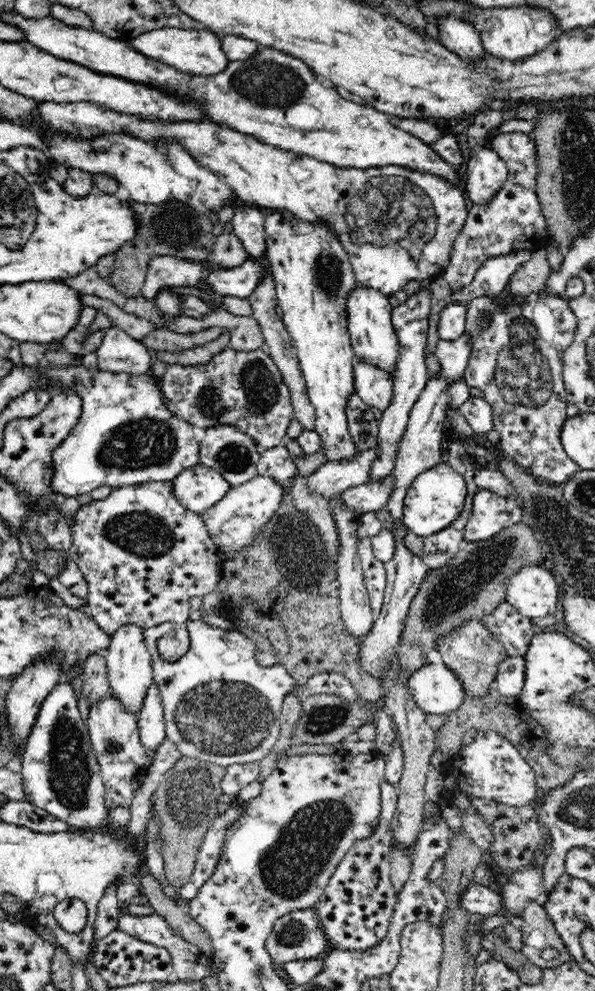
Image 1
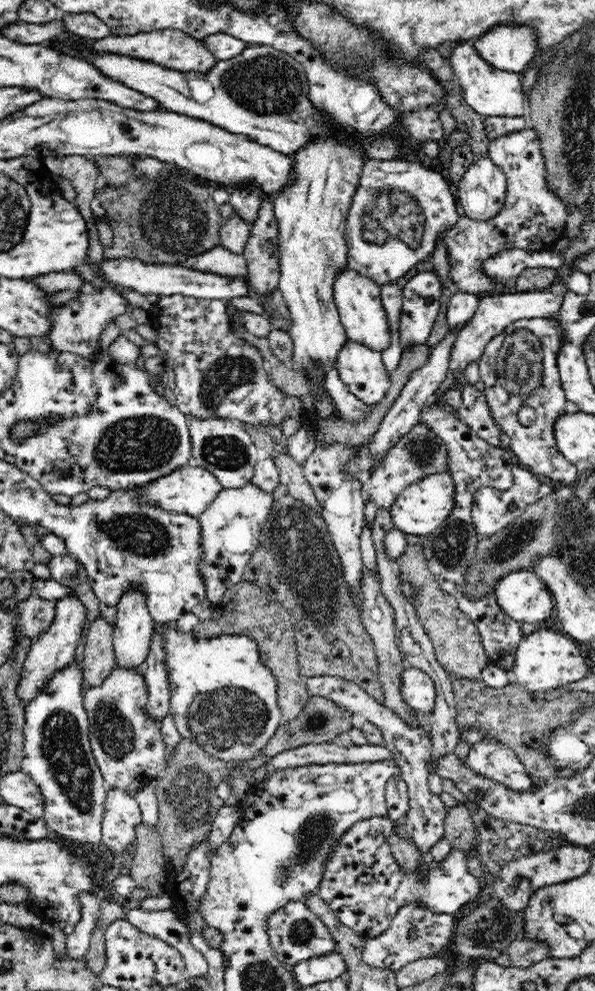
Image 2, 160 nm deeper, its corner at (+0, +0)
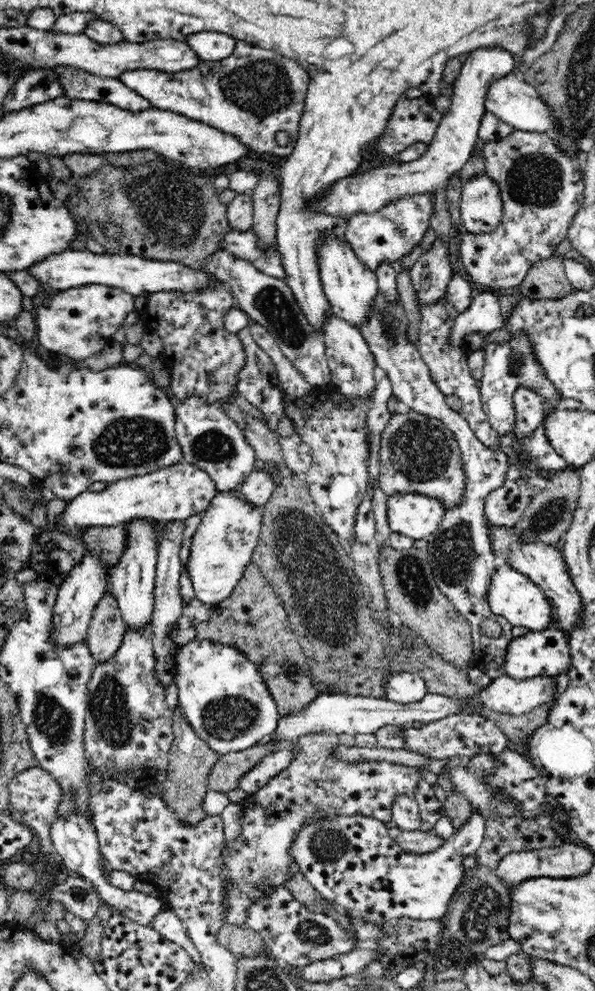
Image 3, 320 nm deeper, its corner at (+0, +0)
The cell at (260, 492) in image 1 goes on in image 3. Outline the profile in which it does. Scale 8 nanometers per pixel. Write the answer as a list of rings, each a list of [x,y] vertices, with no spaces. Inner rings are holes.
[[[228,490],[214,496],[202,514],[199,527],[192,534],[190,557],[186,564],[195,598],[204,604],[214,604],[232,594],[247,564],[255,556],[262,525],[262,508],[247,502],[242,494]]]

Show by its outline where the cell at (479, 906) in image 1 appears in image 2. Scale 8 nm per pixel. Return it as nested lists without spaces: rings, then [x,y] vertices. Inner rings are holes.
[[[388,815],[356,822],[351,827],[350,832],[344,834],[339,844],[331,850],[331,857],[325,866],[321,887],[317,893],[322,900],[326,901],[326,905],[335,912],[340,922],[354,930],[364,940],[376,938],[376,936],[382,934],[391,925],[391,920],[396,916],[396,912],[405,904],[424,903],[423,906],[426,906],[428,910],[435,911],[436,914],[454,915],[462,910],[464,905],[468,907],[474,902],[478,902],[477,897],[481,893],[478,879],[468,871],[466,865],[466,860],[471,856],[468,851],[454,847],[439,863],[430,860],[427,864],[427,880],[426,882],[420,882],[420,880],[416,880],[416,871],[402,871],[400,865],[396,863],[387,841],[393,833],[394,822]]]

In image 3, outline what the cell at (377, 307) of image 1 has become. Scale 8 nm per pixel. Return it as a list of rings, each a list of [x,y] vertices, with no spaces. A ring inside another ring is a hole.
[[[324,237],[318,252],[320,266],[320,281],[324,295],[332,308],[333,314],[359,329],[360,325],[372,316],[372,304],[379,294],[375,272],[369,271],[348,245],[348,241],[338,241],[336,237]]]

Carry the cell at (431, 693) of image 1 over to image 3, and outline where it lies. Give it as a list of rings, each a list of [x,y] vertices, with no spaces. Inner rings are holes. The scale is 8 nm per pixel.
[[[400,670],[387,674],[383,680],[384,698],[400,704],[421,701],[427,692],[427,683],[419,675]]]

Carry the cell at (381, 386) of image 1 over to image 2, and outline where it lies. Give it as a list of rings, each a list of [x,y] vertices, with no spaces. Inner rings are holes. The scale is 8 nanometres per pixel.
[[[348,339],[336,359],[335,369],[350,392],[366,405],[380,403],[388,392],[389,372],[384,366],[381,352],[357,345]]]

